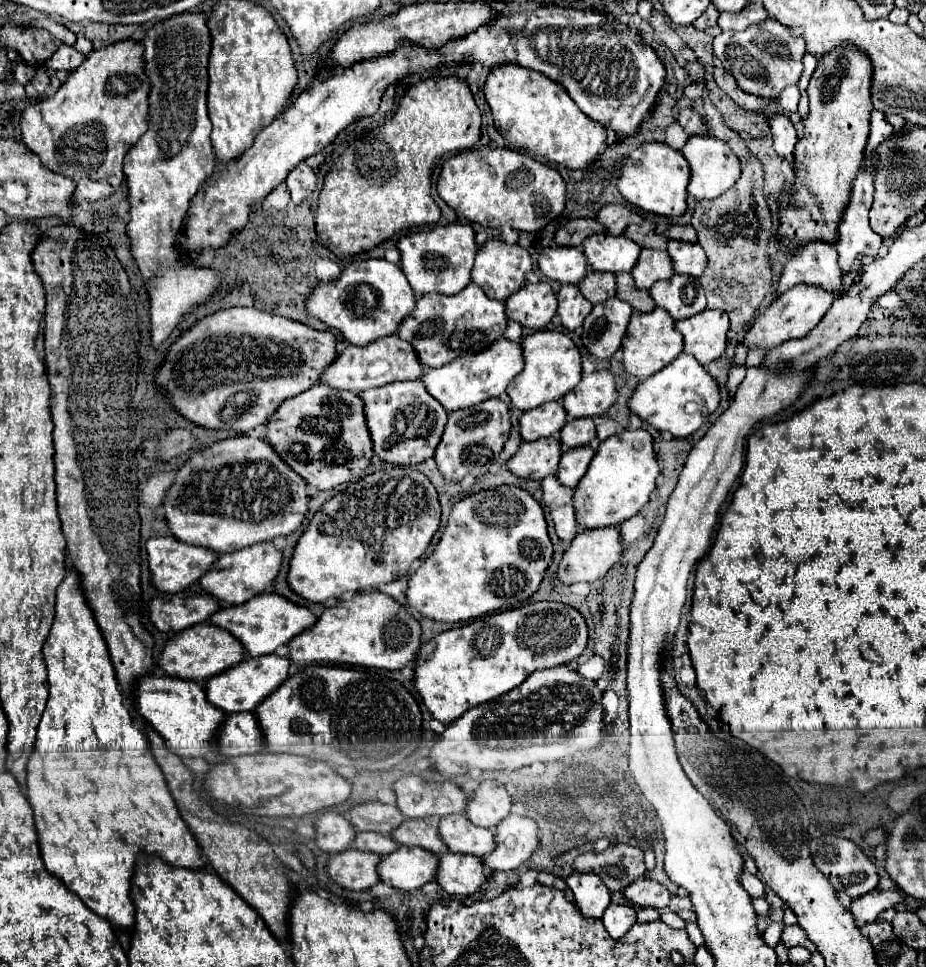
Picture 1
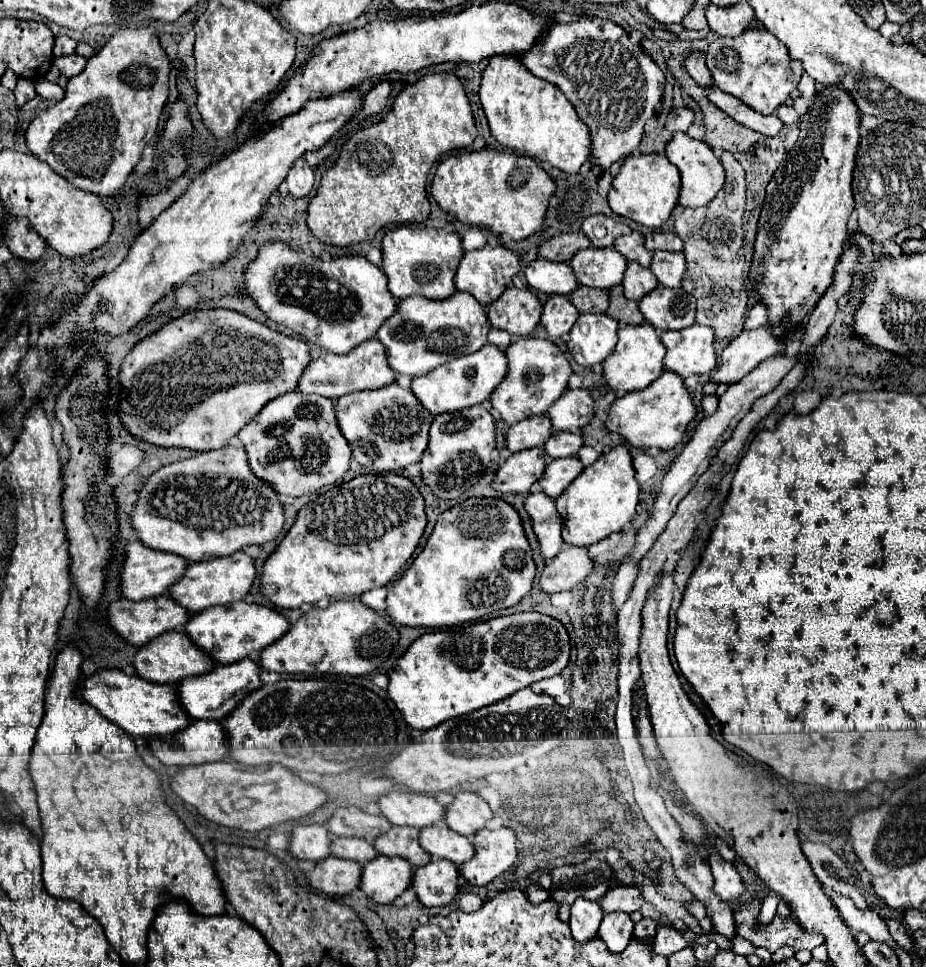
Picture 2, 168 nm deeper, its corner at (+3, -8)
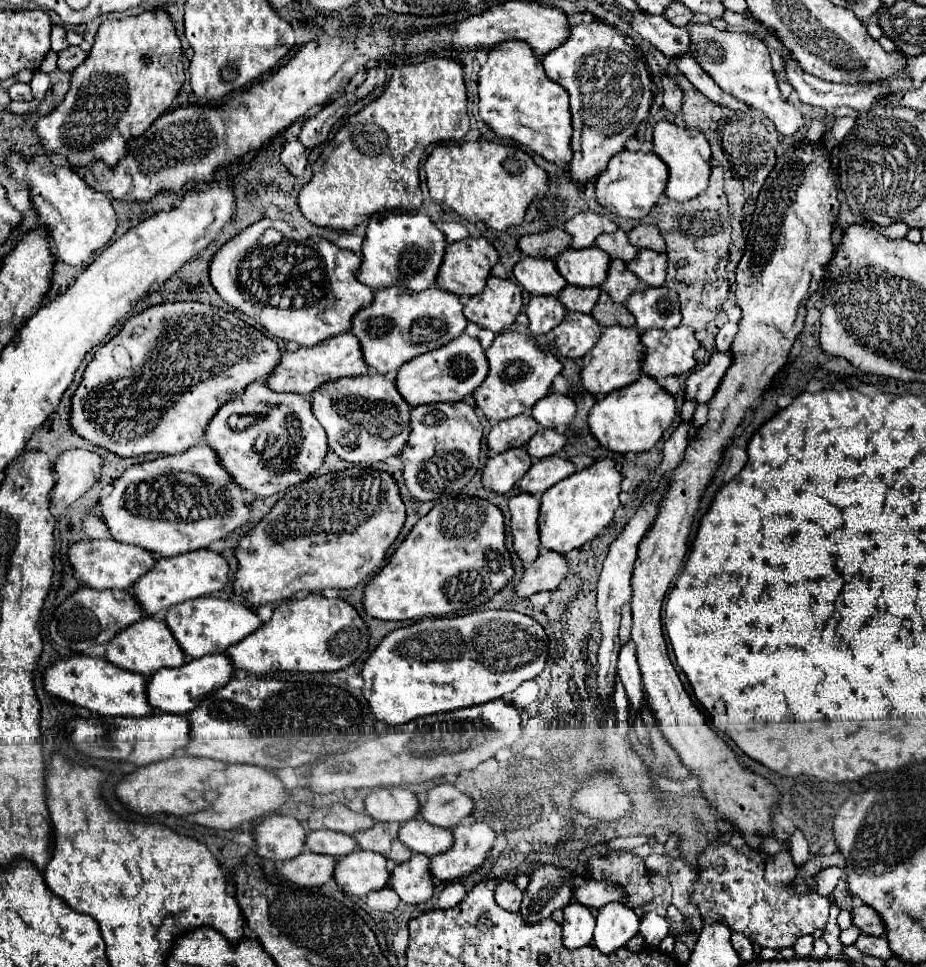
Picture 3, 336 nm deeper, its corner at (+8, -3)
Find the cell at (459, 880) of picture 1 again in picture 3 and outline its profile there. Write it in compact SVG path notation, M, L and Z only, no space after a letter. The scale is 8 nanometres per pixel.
M412 855L410 861L394 865L390 887L396 889L404 903L426 903L434 895L434 883L430 873L430 859L424 855Z

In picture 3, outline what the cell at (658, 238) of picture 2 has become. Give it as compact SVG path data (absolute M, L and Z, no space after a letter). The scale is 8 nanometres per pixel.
M636 225L628 233L628 237L630 237L630 243L638 249L646 247L646 249L652 249L652 251L658 251L658 253L666 251L666 243L660 237L658 227L654 227L654 225Z

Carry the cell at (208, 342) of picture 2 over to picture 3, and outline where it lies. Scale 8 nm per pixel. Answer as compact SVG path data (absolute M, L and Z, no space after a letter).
M184 301L184 303L162 303L162 305L154 305L154 307L148 307L146 311L142 311L140 315L132 317L124 327L122 331L110 339L106 345L102 345L94 359L88 363L86 371L84 371L84 379L80 383L80 387L76 389L74 397L72 397L72 429L88 439L90 443L110 451L110 453L116 453L120 457L140 457L140 455L146 455L146 453L162 453L162 455L174 455L174 453L182 453L182 451L188 451L190 447L196 447L204 441L204 435L206 435L206 427L210 425L212 417L216 415L216 411L232 401L234 397L242 395L246 391L248 385L252 383L266 383L268 377L274 373L276 365L280 363L282 359L282 351L278 347L278 343L270 337L266 337L264 333L260 333L256 327L250 327L246 321L242 321L238 315L226 311L226 309L220 309L220 307L214 307L214 305L204 305L204 303L194 303L194 301Z

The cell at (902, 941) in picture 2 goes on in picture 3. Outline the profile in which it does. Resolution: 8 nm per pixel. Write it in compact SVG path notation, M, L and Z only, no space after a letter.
M862 905L858 909L852 911L852 917L854 917L854 925L864 933L864 935L876 935L876 937L882 937L886 935L886 929L884 929L884 921L880 919L880 915L870 909L868 905Z

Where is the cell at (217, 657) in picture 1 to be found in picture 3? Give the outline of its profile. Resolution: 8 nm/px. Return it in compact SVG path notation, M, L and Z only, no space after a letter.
M144 617L138 623L124 629L122 633L118 633L106 645L106 659L120 669L142 673L144 677L150 677L164 667L180 667L180 665L186 663L186 655L180 649L174 635L170 633L168 625L164 621L158 621L158 619L152 619L152 617Z

